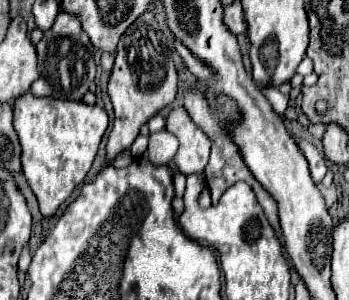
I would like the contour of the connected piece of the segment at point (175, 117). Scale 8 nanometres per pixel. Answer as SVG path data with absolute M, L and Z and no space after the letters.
M176 106L166 116L166 130L174 134L180 142L174 162L182 174L202 174L208 164L210 140L208 136L190 120L182 106Z

